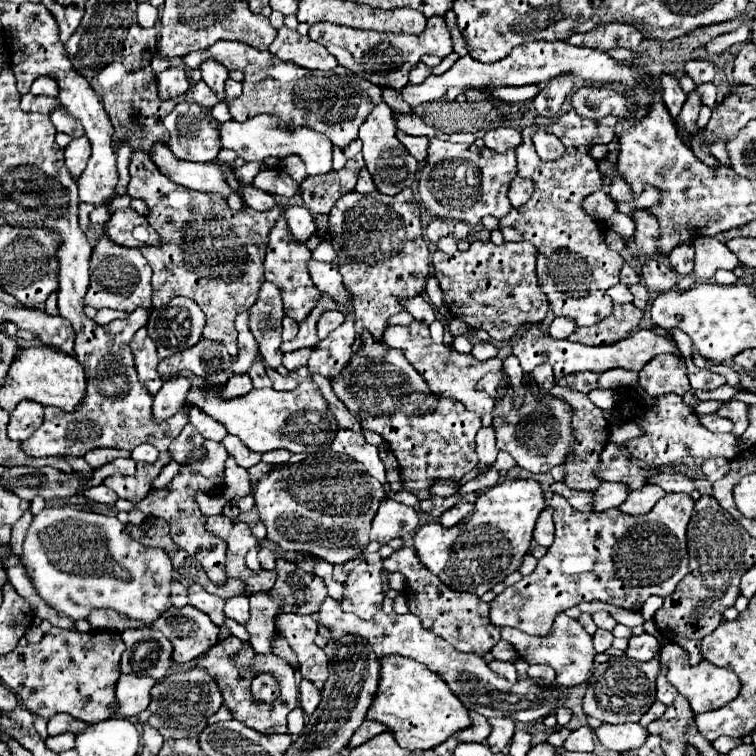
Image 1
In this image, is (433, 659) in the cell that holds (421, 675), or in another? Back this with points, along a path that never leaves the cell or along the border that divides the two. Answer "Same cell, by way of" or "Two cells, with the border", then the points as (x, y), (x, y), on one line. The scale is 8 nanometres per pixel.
Two cells, with the border (387, 656), (401, 655), (414, 658), (417, 662), (427, 666), (431, 672), (441, 676), (456, 696)

